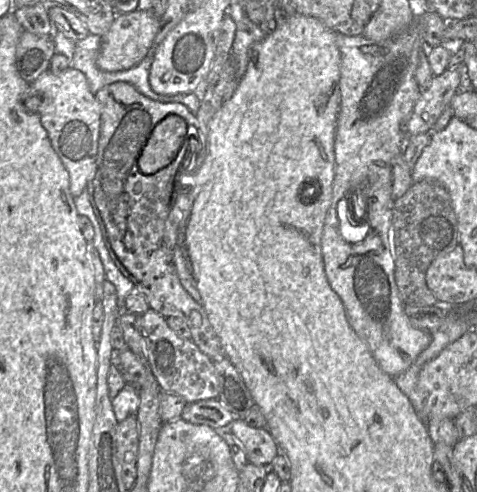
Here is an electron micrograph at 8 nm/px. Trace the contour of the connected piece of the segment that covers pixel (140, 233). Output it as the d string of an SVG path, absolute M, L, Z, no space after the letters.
M127 82L111 83L96 93L101 108L100 136L98 141L97 165L98 170L91 181L93 197L91 204L99 223L102 219L107 231L104 239L109 254L119 270L145 295L151 309L157 311L163 317L180 317L184 319L191 331L191 340L198 348L213 361L226 358L226 353L216 335L207 313L201 304L185 290L177 274L174 261L174 250L171 250L166 242L166 221L171 206L174 210L173 196L180 176L188 167L186 152L194 152L195 142L200 142L198 135L193 138L186 134L176 158L166 167L153 174L144 174L139 168L139 160L142 150L152 134L155 126L170 114L182 117L188 126L197 123L196 115L184 104L179 102L159 102L141 94L133 85Z

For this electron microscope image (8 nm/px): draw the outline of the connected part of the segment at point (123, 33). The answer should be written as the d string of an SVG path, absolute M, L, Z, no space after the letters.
M136 9L130 13L116 14L110 29L101 37L101 47L96 59L97 67L106 72L117 72L139 64L153 48L159 24L160 19L152 10Z

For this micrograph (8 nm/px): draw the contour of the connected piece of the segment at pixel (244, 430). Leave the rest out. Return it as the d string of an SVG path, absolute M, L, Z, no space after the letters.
M234 419L229 425L229 432L241 442L249 463L270 467L280 453L276 441L266 428L254 428L242 419Z

